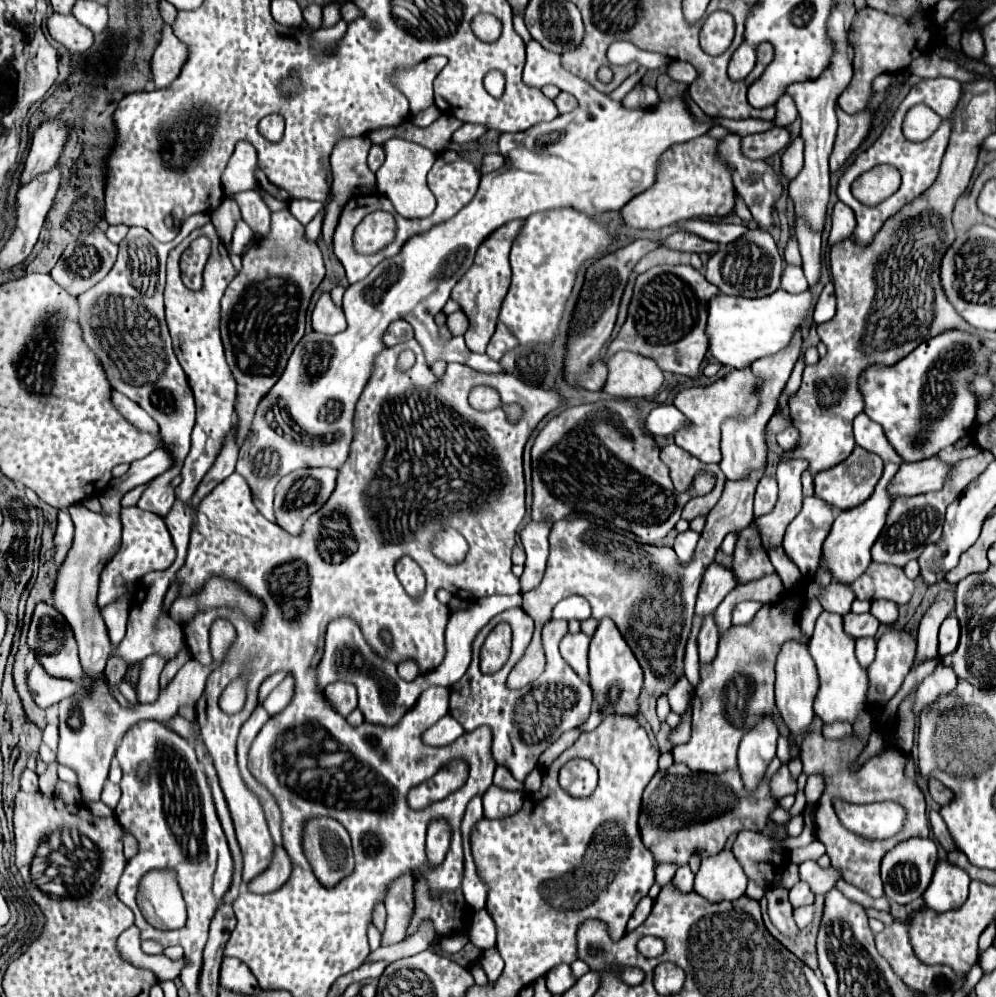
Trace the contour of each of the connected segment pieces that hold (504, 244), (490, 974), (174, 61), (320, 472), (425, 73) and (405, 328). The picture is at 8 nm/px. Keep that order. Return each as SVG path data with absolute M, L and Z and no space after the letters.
M515 219L515 221L505 223L497 231L493 231L489 235L489 239L485 239L485 243L481 243L481 247L477 249L473 267L453 287L451 295L461 305L463 313L469 319L469 329L465 333L465 343L467 343L467 347L473 353L485 353L485 347L487 347L489 339L495 333L495 325L497 325L497 315L499 315L499 309L501 309L501 301L503 301L503 297L505 297L505 293L509 289L509 281L511 281L509 251L511 251L513 239L521 233L523 223L525 223L523 219Z
M497 947L483 951L483 955L481 955L479 961L481 961L481 965L483 965L489 981L493 981L493 979L497 979L501 975L501 971L503 971L503 959L501 959Z
M165 25L165 31L161 33L161 43L157 45L157 51L153 53L151 59L155 85L163 89L169 83L173 83L181 73L187 57L189 57L189 47L175 37L169 25Z
M301 469L301 471L289 473L279 481L275 489L277 523L291 535L299 535L303 529L303 523L327 503L327 499L335 491L335 485L337 485L335 469Z
M433 56L417 63L415 67L397 69L391 75L391 83L407 97L411 115L417 115L434 104L433 81L447 63L447 57Z
M393 321L389 325L389 331L385 333L387 347L393 347L393 345L409 341L409 339L413 339L413 327L409 323L405 323L405 321Z

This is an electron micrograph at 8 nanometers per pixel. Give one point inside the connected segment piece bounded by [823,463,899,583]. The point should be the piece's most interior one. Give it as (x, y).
(847, 551)

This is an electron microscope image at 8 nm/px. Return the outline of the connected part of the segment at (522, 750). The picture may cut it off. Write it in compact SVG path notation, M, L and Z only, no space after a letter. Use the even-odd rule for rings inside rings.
M515 607L509 609L497 617L493 617L475 637L473 641L473 659L467 669L467 673L451 687L451 699L449 699L449 715L453 715L465 731L473 731L477 727L489 727L493 733L493 743L491 743L491 753L493 759L499 765L509 767L513 777L517 781L525 781L529 771L537 767L539 755L555 743L565 731L573 727L581 727L589 713L591 713L591 701L593 701L593 691L591 685L581 681L575 671L565 663L565 659L559 653L559 641L567 633L567 621L563 619L551 619L543 627L543 647L547 655L547 667L543 677L533 681L533 685L521 689L521 691L507 691L507 675L513 669L513 665L523 657L523 651L527 649L531 635L533 635L533 619L525 615L523 609ZM507 621L513 629L513 649L509 663L503 665L501 671L493 675L483 675L479 671L479 647L483 645L485 637L499 623Z

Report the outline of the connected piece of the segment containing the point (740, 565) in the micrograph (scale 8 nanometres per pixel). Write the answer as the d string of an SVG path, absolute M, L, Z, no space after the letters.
M749 523L747 527L743 527L735 533L737 533L737 543L735 543L731 571L737 579L737 583L751 583L751 581L765 577L769 571L775 573L773 563L769 561L767 553L763 551L761 535L759 535L755 523Z

